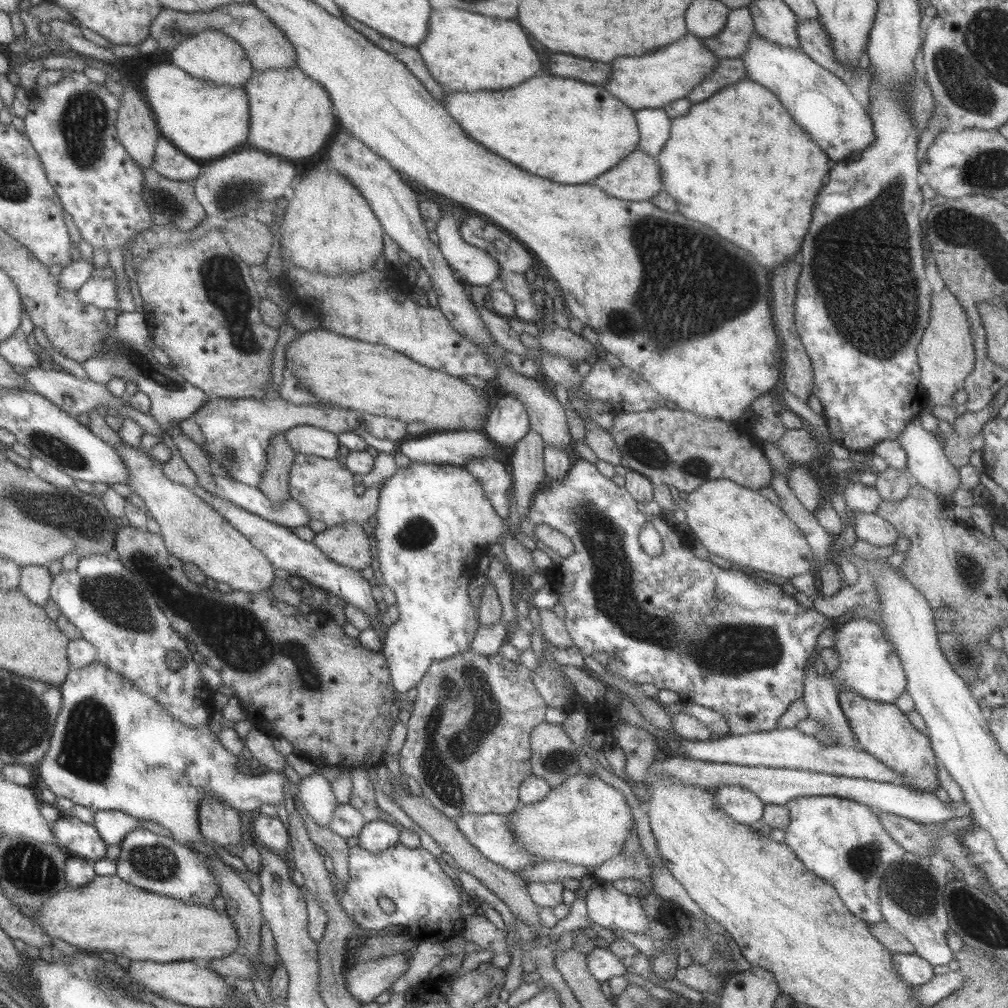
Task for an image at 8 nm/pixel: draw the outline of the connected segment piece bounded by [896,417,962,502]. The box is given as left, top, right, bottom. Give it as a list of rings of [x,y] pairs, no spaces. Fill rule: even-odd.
[[[920,417],[912,420],[912,422],[908,422],[904,432],[896,438],[896,442],[900,443],[900,447],[906,451],[906,456],[908,457],[908,462],[906,462],[907,473],[913,482],[935,492],[937,495],[943,496],[944,499],[951,502],[954,490],[962,487],[959,470],[948,461],[942,447],[943,444],[940,444],[934,438],[933,433],[926,432],[922,428]]]

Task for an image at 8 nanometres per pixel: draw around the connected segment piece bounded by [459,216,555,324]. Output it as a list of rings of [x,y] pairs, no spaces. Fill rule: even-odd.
[[[466,216],[461,220],[459,226],[460,234],[462,238],[472,246],[487,252],[494,260],[497,260],[500,265],[499,279],[503,283],[503,289],[514,299],[515,302],[515,318],[518,318],[526,323],[540,322],[544,324],[553,324],[554,318],[552,317],[553,311],[545,309],[544,307],[540,310],[536,307],[532,294],[534,292],[533,286],[529,284],[524,278],[524,274],[530,270],[532,266],[532,256],[528,254],[528,250],[524,250],[524,246],[516,240],[516,236],[488,224],[486,220],[478,218],[478,216]]]

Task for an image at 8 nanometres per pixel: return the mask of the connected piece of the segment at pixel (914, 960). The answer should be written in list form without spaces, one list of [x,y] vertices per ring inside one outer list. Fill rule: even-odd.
[[[894,953],[892,967],[898,976],[908,984],[918,986],[933,979],[933,965],[920,956]]]

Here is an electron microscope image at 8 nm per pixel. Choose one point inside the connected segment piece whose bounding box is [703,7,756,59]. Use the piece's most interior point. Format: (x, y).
(732, 41)

